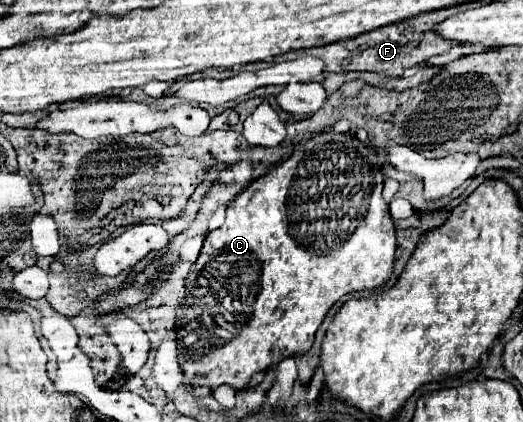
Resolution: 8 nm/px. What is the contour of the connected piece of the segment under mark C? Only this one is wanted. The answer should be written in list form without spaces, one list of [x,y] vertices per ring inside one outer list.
[[[327,130],[327,132],[319,132],[313,138],[307,140],[307,144],[303,148],[295,148],[293,154],[275,164],[265,176],[253,180],[249,184],[247,190],[243,190],[241,194],[235,196],[235,200],[231,200],[231,204],[227,206],[227,216],[221,228],[211,230],[205,238],[205,244],[201,248],[201,254],[195,262],[195,270],[191,274],[191,278],[195,278],[189,286],[189,292],[237,292],[237,298],[241,300],[243,308],[239,314],[231,314],[231,322],[225,320],[223,314],[219,314],[213,308],[193,308],[193,314],[177,314],[177,340],[179,340],[179,362],[181,368],[185,372],[185,382],[193,388],[197,386],[205,386],[209,390],[221,386],[221,384],[229,384],[235,390],[243,390],[249,386],[249,380],[255,372],[259,370],[267,370],[273,364],[279,364],[283,358],[295,356],[295,354],[303,354],[313,346],[313,338],[317,328],[321,326],[325,314],[329,312],[329,308],[343,296],[355,290],[365,290],[365,288],[377,288],[383,286],[391,272],[393,272],[393,260],[395,260],[395,248],[397,248],[397,236],[395,236],[395,222],[389,214],[389,206],[385,202],[385,198],[381,196],[383,190],[383,168],[375,168],[367,162],[367,158],[373,154],[373,150],[369,148],[369,142],[357,140],[353,138],[349,132],[335,132],[335,130]]]

